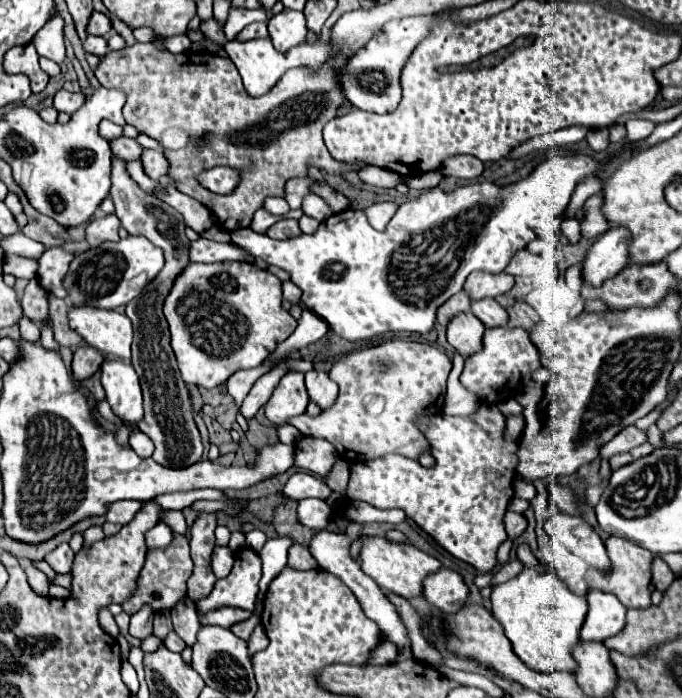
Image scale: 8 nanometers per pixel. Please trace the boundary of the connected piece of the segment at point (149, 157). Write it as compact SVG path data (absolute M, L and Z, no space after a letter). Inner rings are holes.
M145 149L141 153L141 163L143 163L145 175L151 177L153 181L161 181L167 175L167 159L163 157L161 151Z

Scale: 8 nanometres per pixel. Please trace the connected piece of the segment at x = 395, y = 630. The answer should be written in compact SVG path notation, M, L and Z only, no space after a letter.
M349 525L349 531L347 531L345 535L337 535L337 533L329 533L329 531L319 531L319 533L313 537L313 541L311 541L311 545L309 545L309 551L311 551L311 555L319 561L319 567L323 567L325 571L329 571L329 573L333 573L335 577L339 577L339 579L353 591L353 595L357 597L357 601L359 601L361 607L363 607L363 613L365 613L371 621L377 623L377 627L379 627L383 639L385 639L385 641L391 641L391 643L397 647L397 653L403 653L403 651L409 651L409 653L411 653L411 651L413 651L413 649L411 649L411 639L409 639L409 635L407 635L407 627L403 625L403 621L401 621L401 617L399 617L395 605L385 597L385 593L381 591L381 587L379 587L371 577L367 577L367 575L359 569L359 563L355 563L355 561L349 557L349 545L351 545L353 539L357 539L357 533L359 533L359 525Z

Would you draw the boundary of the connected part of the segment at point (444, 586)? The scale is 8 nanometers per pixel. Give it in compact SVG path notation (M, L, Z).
M441 567L439 571L425 577L423 595L437 611L457 613L467 603L469 591L457 571Z

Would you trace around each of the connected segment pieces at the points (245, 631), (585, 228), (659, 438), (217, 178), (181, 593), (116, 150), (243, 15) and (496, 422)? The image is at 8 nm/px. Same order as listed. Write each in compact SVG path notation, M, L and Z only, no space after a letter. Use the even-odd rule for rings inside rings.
M252 614L247 621L241 621L241 623L235 623L235 625L231 625L231 631L237 635L237 637L241 637L243 641L249 641L249 637L251 637L251 631L255 629L255 625L260 623L260 619L255 614Z
M593 195L583 205L583 221L581 221L581 237L583 239L595 239L607 231L607 221L601 213L603 197Z
M651 425L651 427L647 429L647 443L651 443L653 449L659 449L659 447L665 445L665 443L663 443L663 433L657 429L657 425Z
M213 167L197 175L197 183L217 195L229 195L241 181L241 171L233 167Z
M173 533L173 541L165 549L147 551L145 565L137 579L137 589L125 603L121 603L123 611L127 615L135 615L143 605L149 605L155 613L159 613L163 609L173 609L177 605L177 601L187 595L185 583L187 583L191 571L193 571L193 561L189 557L189 539L185 535Z
M123 135L111 139L109 145L111 145L111 153L113 153L113 157L123 159L123 161L139 159L139 153L143 151L143 149L135 143L135 139L127 139L127 137L123 137Z
M231 7L231 9L229 9L227 23L225 23L225 27L223 27L227 41L233 41L245 25L255 23L255 21L267 21L263 9L251 11L251 9L245 9L245 7Z
M481 405L473 415L469 417L457 417L457 415L445 415L445 413L431 413L431 415L423 415L419 417L419 421L415 421L421 429L421 433L425 435L425 439L429 441L431 445L431 455L435 459L435 465L433 467L423 467L419 465L417 461L409 459L407 457L393 454L391 456L377 457L377 459L371 459L371 461L359 461L359 463L353 463L351 465L351 477L349 477L349 485L347 485L347 497L349 499L357 499L357 501L365 501L365 503L371 503L375 507L397 507L397 509L403 509L405 515L419 527L423 529L427 535L431 535L447 553L451 553L453 557L473 565L477 571L481 573L491 573L497 565L497 549L499 545L507 539L507 533L505 533L505 525L503 525L503 515L507 511L507 505L513 497L513 479L515 479L515 471L517 471L517 441L509 441L505 439L505 415L495 407L495 405Z

